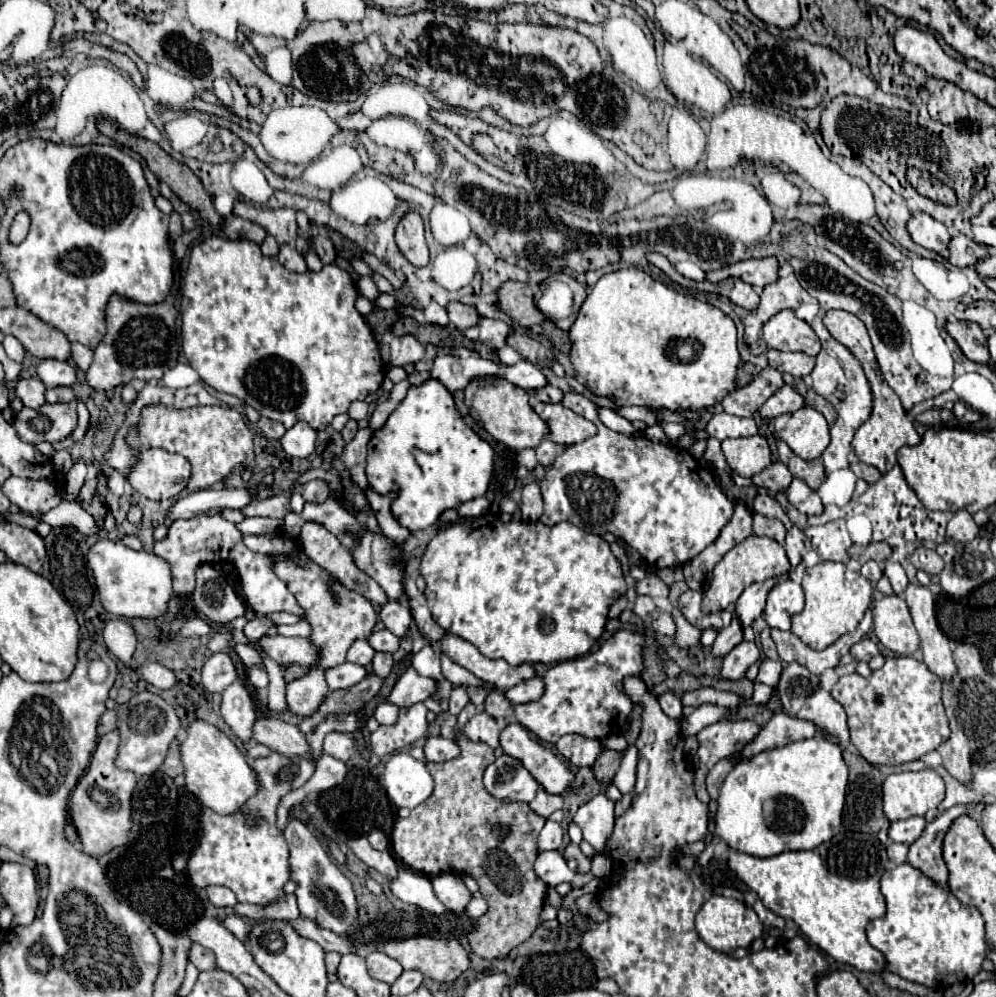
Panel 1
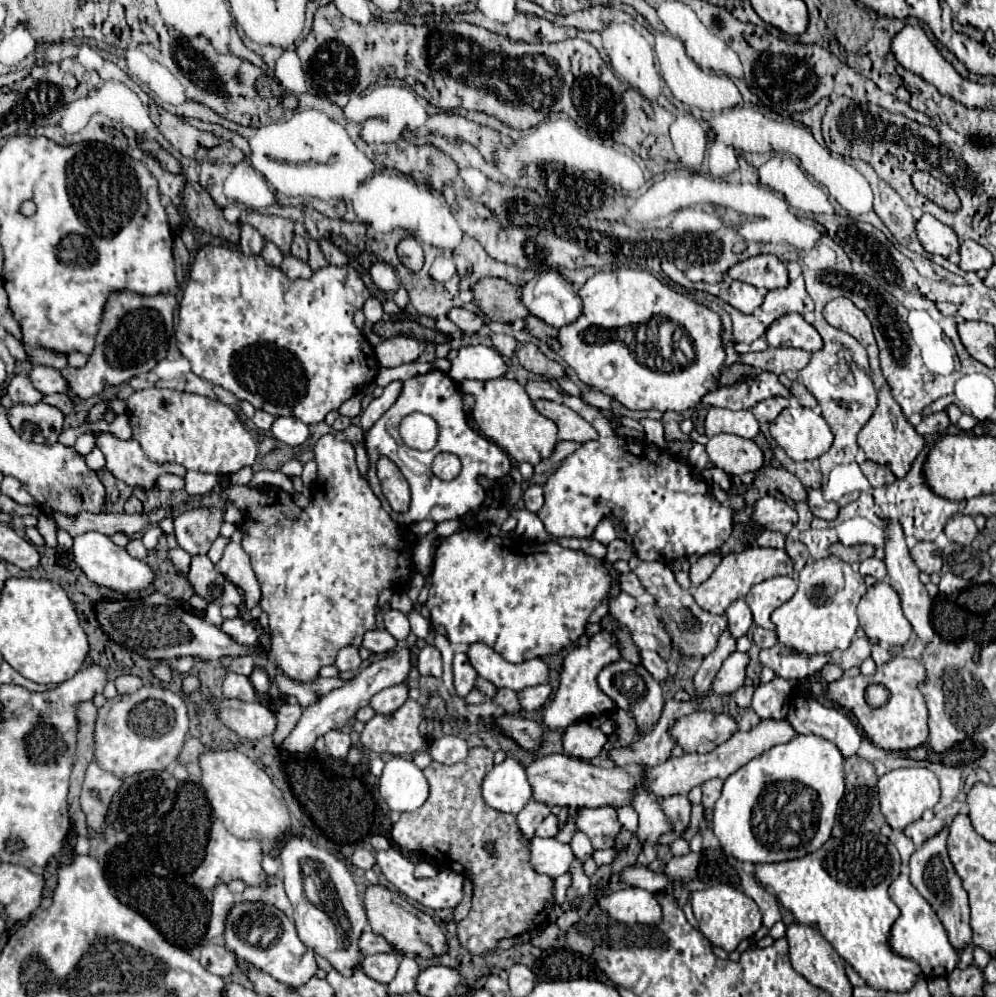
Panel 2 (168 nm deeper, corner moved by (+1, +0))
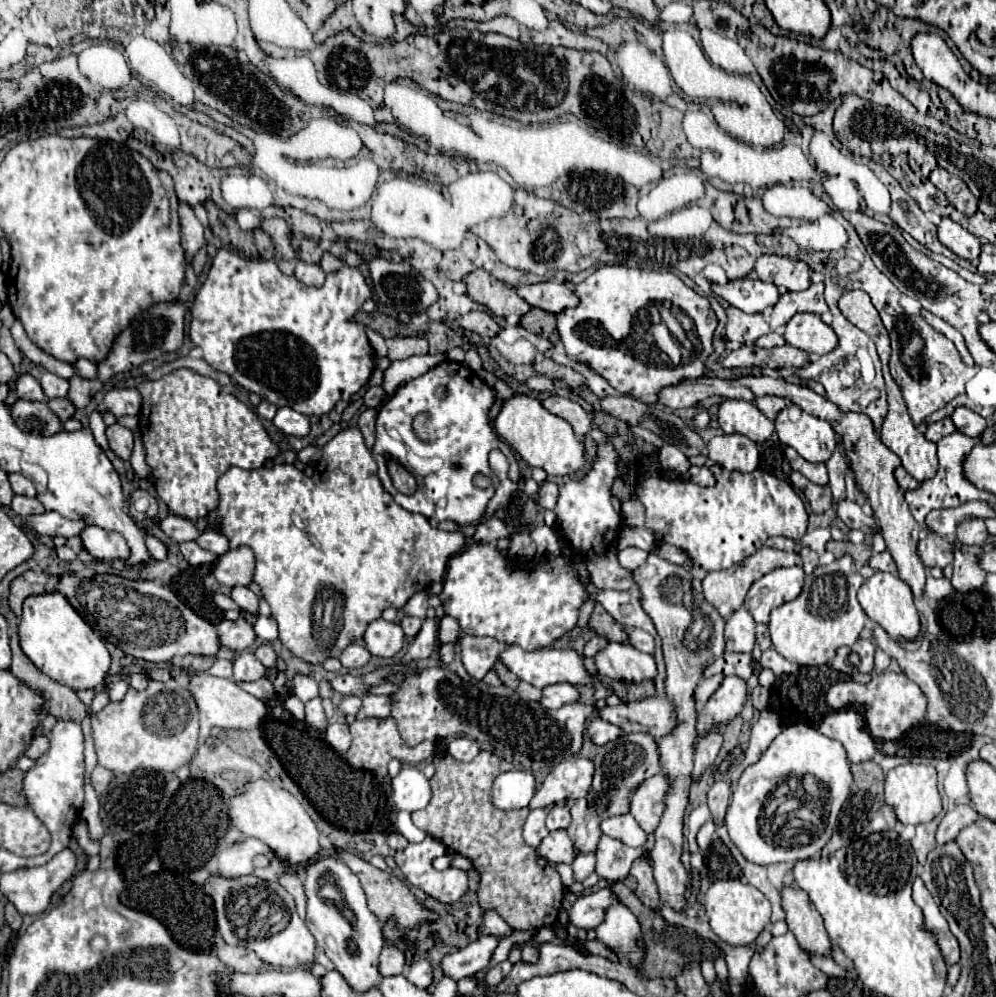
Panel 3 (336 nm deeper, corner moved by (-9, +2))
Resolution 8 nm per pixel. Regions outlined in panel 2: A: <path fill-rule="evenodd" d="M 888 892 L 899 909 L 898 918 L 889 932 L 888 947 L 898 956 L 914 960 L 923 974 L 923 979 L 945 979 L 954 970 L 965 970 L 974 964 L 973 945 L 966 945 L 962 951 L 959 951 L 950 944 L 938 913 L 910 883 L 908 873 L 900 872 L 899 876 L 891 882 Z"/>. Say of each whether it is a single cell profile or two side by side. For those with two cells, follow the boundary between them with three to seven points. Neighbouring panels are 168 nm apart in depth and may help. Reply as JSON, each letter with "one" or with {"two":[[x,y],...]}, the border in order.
{"A":"one"}

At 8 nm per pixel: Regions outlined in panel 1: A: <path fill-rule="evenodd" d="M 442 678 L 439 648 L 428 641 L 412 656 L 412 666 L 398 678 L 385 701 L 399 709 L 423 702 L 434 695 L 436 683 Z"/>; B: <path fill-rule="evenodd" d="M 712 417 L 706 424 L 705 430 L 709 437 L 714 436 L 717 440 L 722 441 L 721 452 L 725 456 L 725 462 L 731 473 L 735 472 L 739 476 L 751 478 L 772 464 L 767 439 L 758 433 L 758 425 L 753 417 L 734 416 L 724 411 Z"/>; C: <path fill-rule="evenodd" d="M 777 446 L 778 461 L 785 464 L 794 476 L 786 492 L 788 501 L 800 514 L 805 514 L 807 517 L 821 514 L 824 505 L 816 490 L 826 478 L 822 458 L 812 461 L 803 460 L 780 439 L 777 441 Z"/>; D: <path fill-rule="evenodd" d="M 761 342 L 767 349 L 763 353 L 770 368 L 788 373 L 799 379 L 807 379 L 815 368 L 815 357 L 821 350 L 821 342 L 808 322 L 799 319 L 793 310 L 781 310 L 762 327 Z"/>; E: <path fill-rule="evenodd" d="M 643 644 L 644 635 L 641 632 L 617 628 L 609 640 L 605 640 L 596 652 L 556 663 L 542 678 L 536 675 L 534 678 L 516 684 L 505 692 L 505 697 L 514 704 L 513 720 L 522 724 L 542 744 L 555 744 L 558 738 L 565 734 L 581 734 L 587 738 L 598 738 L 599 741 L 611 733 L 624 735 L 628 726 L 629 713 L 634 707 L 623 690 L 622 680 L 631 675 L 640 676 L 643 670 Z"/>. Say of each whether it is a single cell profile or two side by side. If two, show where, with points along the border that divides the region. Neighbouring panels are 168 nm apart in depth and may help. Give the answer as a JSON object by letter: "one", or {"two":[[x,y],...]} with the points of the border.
{"A":{"two":[[411,667],[424,675],[436,682]]},"B":{"two":[[758,433],[739,437],[727,437],[722,441]]},"C":{"two":[[794,478],[802,479],[815,490]]},"D":{"two":[[767,348],[772,347],[780,351],[802,351],[814,357]]},"E":{"two":[[542,678],[544,691],[538,699],[514,705]]}}

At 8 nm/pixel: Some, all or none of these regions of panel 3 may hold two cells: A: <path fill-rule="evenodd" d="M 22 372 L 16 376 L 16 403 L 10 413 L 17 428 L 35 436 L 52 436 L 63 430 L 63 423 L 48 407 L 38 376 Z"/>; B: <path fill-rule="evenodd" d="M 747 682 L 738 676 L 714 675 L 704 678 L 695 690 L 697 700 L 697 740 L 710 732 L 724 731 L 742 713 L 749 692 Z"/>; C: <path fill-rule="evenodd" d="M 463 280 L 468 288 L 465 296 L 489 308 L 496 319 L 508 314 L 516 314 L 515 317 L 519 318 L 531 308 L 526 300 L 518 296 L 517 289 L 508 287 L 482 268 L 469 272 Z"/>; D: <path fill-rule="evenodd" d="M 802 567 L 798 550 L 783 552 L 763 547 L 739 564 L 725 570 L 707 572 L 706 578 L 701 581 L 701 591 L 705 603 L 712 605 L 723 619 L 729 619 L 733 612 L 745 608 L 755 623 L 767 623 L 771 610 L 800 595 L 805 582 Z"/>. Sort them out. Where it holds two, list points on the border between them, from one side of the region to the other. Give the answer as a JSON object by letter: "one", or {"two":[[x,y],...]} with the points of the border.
{"A":{"two":[[18,399],[32,400],[46,401]]},"B":{"two":[[723,677],[717,688],[698,706]]},"C":"one","D":{"two":[[800,565],[775,567],[764,573],[747,591],[743,599],[743,607]]}}

